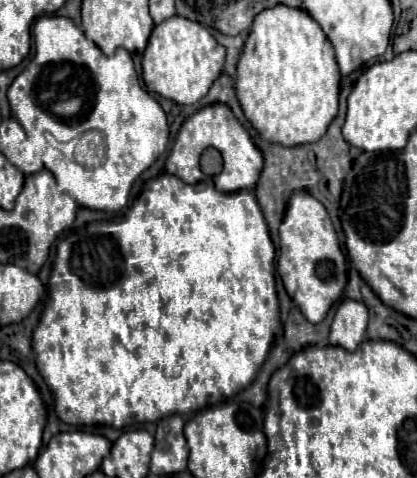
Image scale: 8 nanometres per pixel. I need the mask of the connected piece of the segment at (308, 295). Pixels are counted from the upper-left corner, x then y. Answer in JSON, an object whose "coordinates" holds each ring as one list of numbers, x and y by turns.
{"coordinates":[[295,190,279,226,279,236,281,252,277,260,277,272,285,284,287,294,301,308,305,318,317,324,325,318,333,302,341,298,347,284,345,256,339,248,339,240,325,206,307,190]]}

